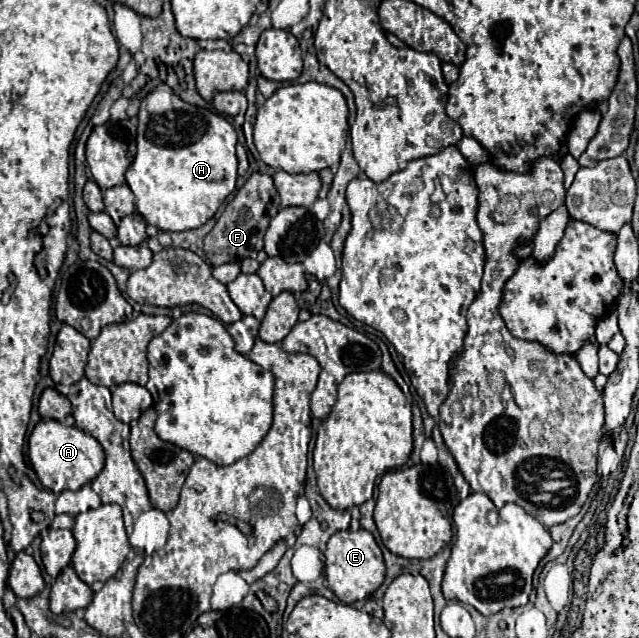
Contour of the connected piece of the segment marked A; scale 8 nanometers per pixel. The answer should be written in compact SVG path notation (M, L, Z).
M40 420L28 438L28 460L44 488L60 494L90 484L104 468L104 450L96 438L58 420Z

